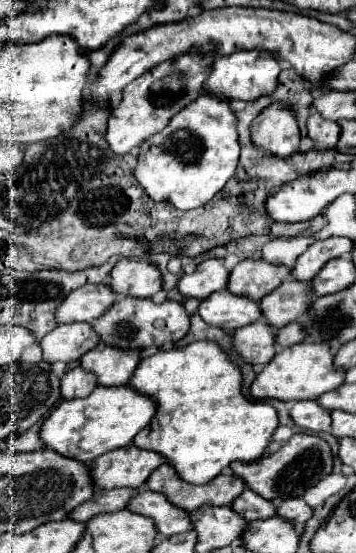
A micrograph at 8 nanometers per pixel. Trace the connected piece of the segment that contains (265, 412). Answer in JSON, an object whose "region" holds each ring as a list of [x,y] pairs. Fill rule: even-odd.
{"region":[[[212,340],[192,342],[184,348],[160,350],[154,356],[144,358],[136,372],[130,378],[130,384],[140,394],[146,394],[156,400],[158,412],[152,418],[150,426],[144,428],[136,438],[134,444],[144,450],[160,452],[168,458],[168,462],[176,468],[182,480],[190,484],[206,484],[216,478],[226,466],[234,460],[240,462],[254,462],[258,460],[266,446],[272,440],[272,434],[278,428],[278,412],[272,404],[264,400],[246,398],[242,394],[242,370],[232,362],[232,358]]]}

